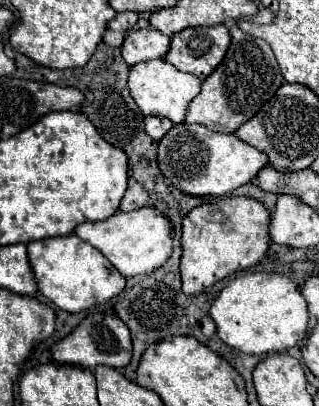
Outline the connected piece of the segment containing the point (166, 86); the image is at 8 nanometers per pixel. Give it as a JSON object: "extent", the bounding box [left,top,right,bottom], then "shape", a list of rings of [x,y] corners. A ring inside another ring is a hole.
{"extent":[129,59,203,123],"shape":[[[153,59],[153,61],[143,61],[131,67],[129,73],[129,91],[139,105],[143,115],[159,115],[167,117],[173,123],[183,123],[187,115],[187,107],[195,95],[201,91],[203,79],[177,71],[173,65],[169,65],[165,59]]]}

